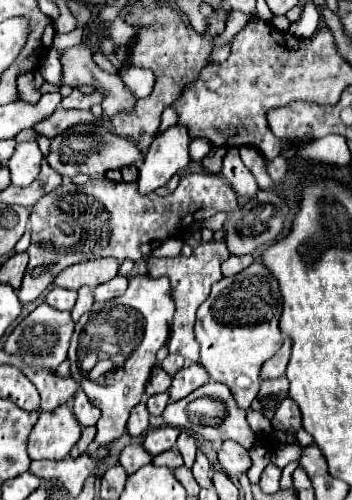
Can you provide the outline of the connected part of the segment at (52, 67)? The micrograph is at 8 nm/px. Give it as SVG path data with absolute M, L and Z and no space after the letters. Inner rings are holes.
M50 49L48 55L42 57L42 63L40 63L40 73L44 77L46 83L56 83L62 75L62 67L60 67L60 61L58 61L58 51Z

